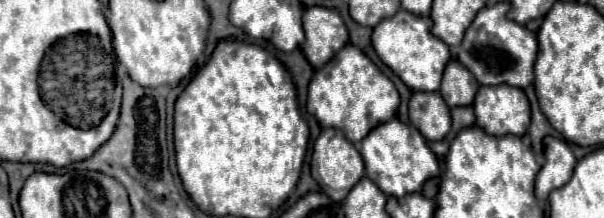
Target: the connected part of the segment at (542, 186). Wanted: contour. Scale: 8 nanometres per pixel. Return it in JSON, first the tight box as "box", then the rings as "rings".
{"box":[535,136,577,202],"rings":[[[547,136],[543,144],[545,144],[545,164],[535,180],[535,196],[539,202],[545,202],[551,190],[563,186],[571,178],[577,162],[565,140]]]}

